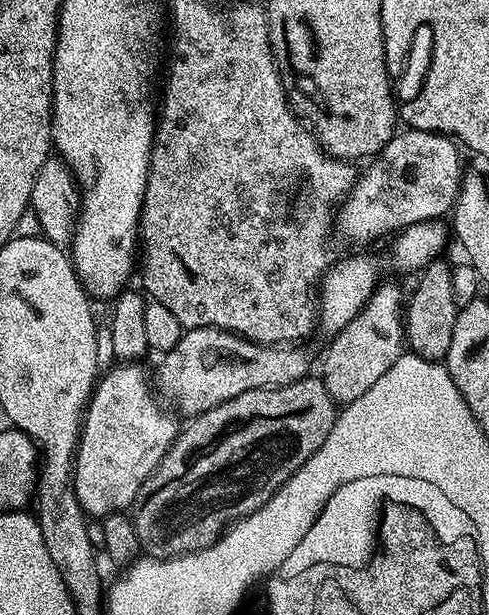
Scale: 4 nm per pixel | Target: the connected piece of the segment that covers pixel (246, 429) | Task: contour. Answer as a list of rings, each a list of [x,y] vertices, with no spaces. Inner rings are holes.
[[[295,381],[288,383],[290,389],[285,385],[275,385],[278,393],[270,393],[267,388],[258,393],[255,389],[252,391],[244,391],[244,395],[236,395],[236,399],[220,403],[222,409],[214,405],[214,413],[226,413],[226,417],[214,417],[209,409],[205,409],[202,413],[197,414],[193,418],[194,425],[190,425],[181,430],[174,442],[171,444],[171,449],[174,451],[174,457],[164,455],[165,461],[186,461],[186,469],[190,469],[190,477],[182,477],[182,481],[174,481],[174,485],[166,485],[166,489],[162,489],[162,493],[149,494],[146,502],[143,500],[137,506],[138,515],[133,516],[136,535],[138,536],[141,548],[147,554],[153,557],[177,557],[179,553],[194,553],[197,549],[203,549],[208,545],[213,545],[234,522],[239,521],[241,517],[246,517],[252,511],[256,511],[260,507],[264,507],[264,503],[268,503],[268,499],[272,499],[272,495],[280,488],[287,479],[307,461],[317,449],[314,447],[314,433],[318,433],[318,429],[314,429],[314,425],[310,425],[310,421],[314,421],[314,417],[310,417],[310,409],[306,409],[306,405],[302,405],[302,409],[290,409],[290,401],[298,401],[298,397],[290,397],[290,393],[294,393],[294,389],[298,389]]]

